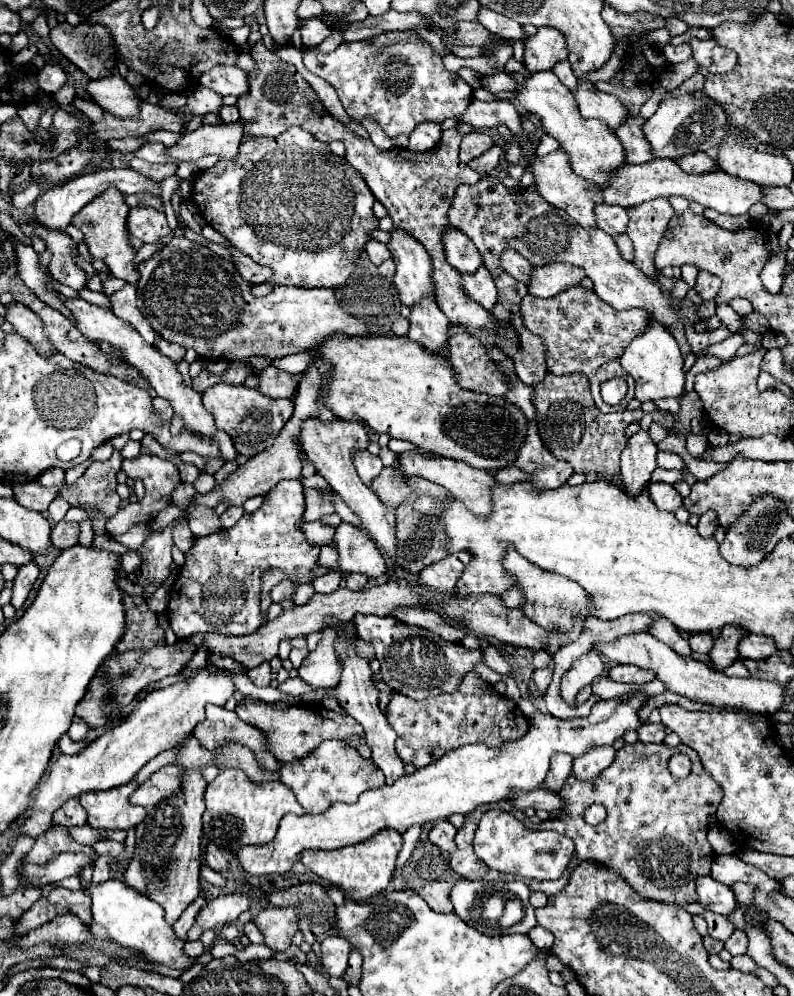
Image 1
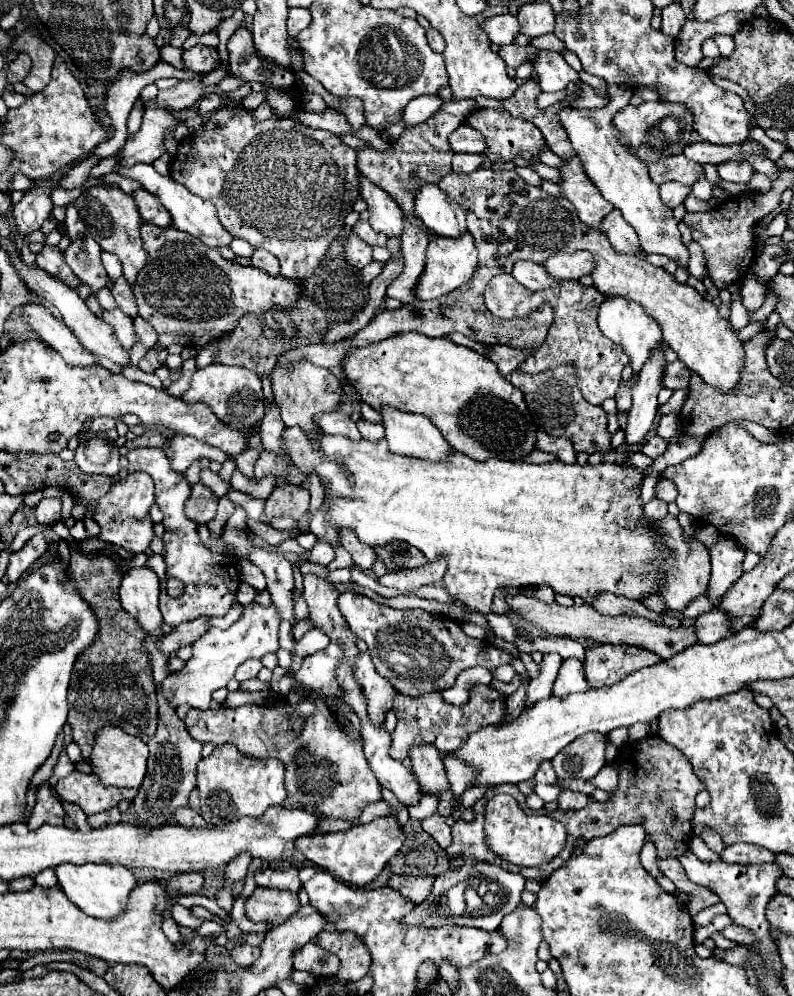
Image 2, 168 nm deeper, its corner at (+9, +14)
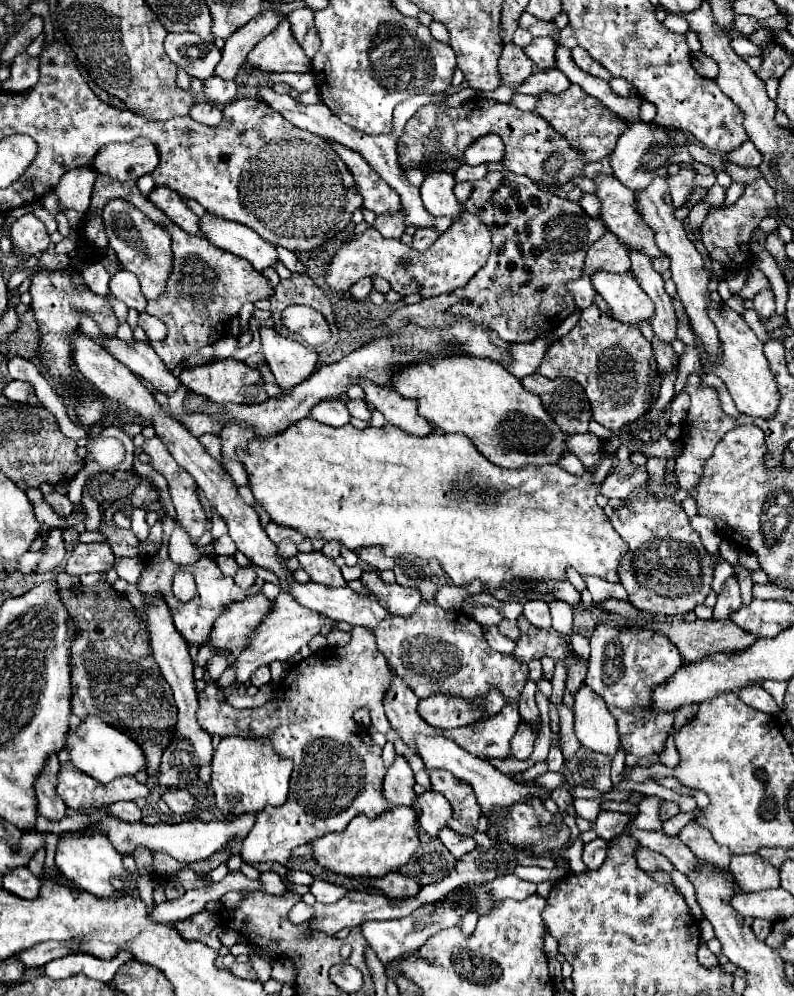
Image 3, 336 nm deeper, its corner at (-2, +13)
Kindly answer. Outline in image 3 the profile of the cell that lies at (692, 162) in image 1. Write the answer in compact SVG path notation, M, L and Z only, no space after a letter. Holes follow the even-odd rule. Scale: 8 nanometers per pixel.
M747 141L743 143L743 147L737 147L735 151L731 151L731 155L725 155L725 159L741 167L759 167L763 157L759 155L757 147L751 141Z

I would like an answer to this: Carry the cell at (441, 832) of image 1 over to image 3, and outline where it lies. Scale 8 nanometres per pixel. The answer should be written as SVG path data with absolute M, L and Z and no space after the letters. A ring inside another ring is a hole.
M445 827L443 833L439 833L439 839L443 841L443 845L449 849L449 853L455 859L461 859L465 853L469 853L477 847L475 839L463 839L463 835L455 835L455 831L451 831L449 827Z

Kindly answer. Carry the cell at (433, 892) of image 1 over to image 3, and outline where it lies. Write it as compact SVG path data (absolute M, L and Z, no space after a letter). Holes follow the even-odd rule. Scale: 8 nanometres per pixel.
M391 871L389 875L385 875L381 879L365 879L363 883L367 883L373 889L379 889L385 897L391 897L391 899L415 895L415 891L419 891L419 883L415 883L413 879L403 877L397 871Z

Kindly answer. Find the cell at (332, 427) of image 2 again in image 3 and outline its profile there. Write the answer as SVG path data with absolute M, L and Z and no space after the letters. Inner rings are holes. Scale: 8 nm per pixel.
M327 399L327 401L321 401L319 405L315 405L309 411L309 417L323 423L323 425L339 427L339 425L347 425L351 415L341 399Z

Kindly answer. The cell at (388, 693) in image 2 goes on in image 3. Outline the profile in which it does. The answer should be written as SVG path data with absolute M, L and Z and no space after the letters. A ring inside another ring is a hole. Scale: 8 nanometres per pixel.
M353 627L351 633L353 633L353 639L349 645L325 647L313 653L311 657L303 659L301 663L293 665L283 677L283 681L279 683L275 697L263 707L235 709L227 701L217 701L217 685L213 679L199 693L197 719L199 719L199 725L209 735L269 737L273 743L273 749L281 757L291 757L295 763L287 801L279 807L265 807L263 811L259 811L253 829L243 841L241 857L247 863L277 861L281 865L287 865L293 857L295 847L303 843L311 843L313 839L323 837L325 833L341 833L349 825L349 821L359 813L365 813L367 817L375 819L377 815L389 809L381 797L381 785L383 785L383 775L385 775L381 747L373 739L369 739L369 731L353 719L355 709L365 707L371 711L373 728L381 733L391 729L383 706L383 695L391 681L389 665L385 657L381 655L381 651L377 649L373 631L369 631L367 627Z

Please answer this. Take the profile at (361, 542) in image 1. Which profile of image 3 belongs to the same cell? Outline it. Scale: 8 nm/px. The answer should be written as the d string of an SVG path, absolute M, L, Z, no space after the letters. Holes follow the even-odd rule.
M361 547L361 549L357 551L357 555L359 555L361 561L373 565L373 567L379 569L379 571L383 571L383 569L393 569L393 565L395 565L395 559L393 559L393 557L385 557L381 547Z

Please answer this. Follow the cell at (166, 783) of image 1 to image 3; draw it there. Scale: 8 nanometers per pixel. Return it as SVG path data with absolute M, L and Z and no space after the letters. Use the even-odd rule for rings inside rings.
M87 715L79 723L77 731L67 733L65 749L69 751L69 763L75 765L85 775L97 779L99 783L111 783L111 779L119 775L133 775L145 769L141 747L131 737L127 737L123 731L109 727L105 721L101 721L95 715Z

